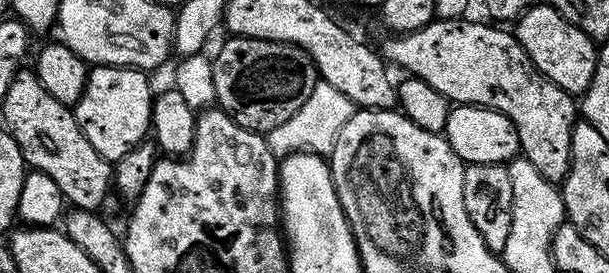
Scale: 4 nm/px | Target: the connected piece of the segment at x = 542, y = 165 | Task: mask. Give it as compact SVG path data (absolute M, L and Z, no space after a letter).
M463 16L457 18L439 18L438 20L428 22L422 29L408 33L406 37L402 39L404 42L395 50L396 60L407 69L407 72L422 78L424 82L428 82L433 88L437 88L437 92L441 92L441 96L445 96L448 103L462 104L465 106L484 106L490 110L496 110L497 112L505 114L507 119L513 124L513 128L517 128L517 140L519 141L519 149L522 157L527 158L529 164L533 164L533 168L537 168L537 172L541 172L541 176L545 176L545 180L556 184L562 183L571 167L571 133L577 121L576 99L561 88L557 88L557 84L553 84L541 71L535 68L535 65L529 60L525 48L515 39L514 33L512 33L510 29L498 30L497 27L486 26L483 22L466 22L467 20L468 19Z

